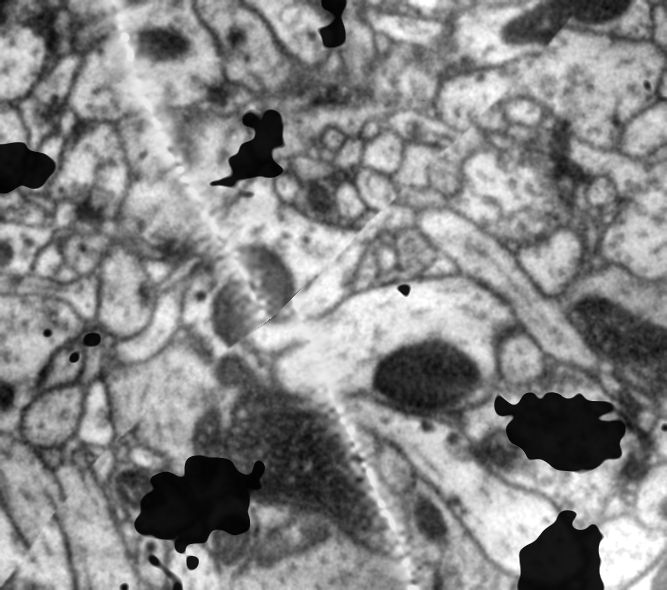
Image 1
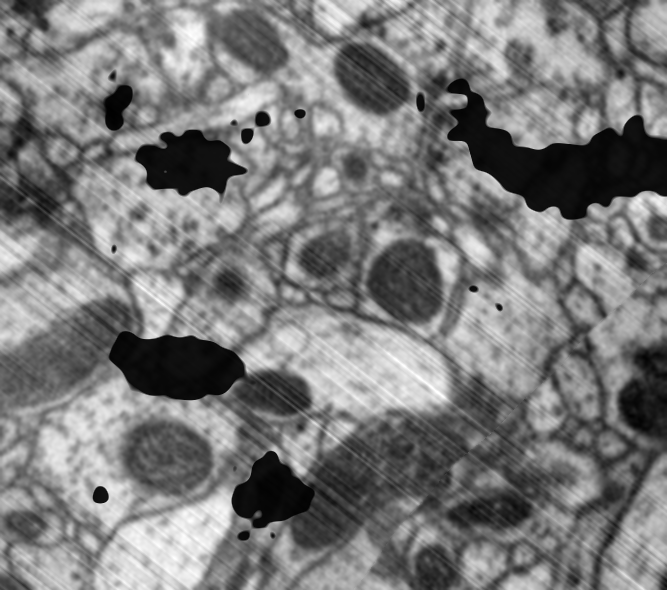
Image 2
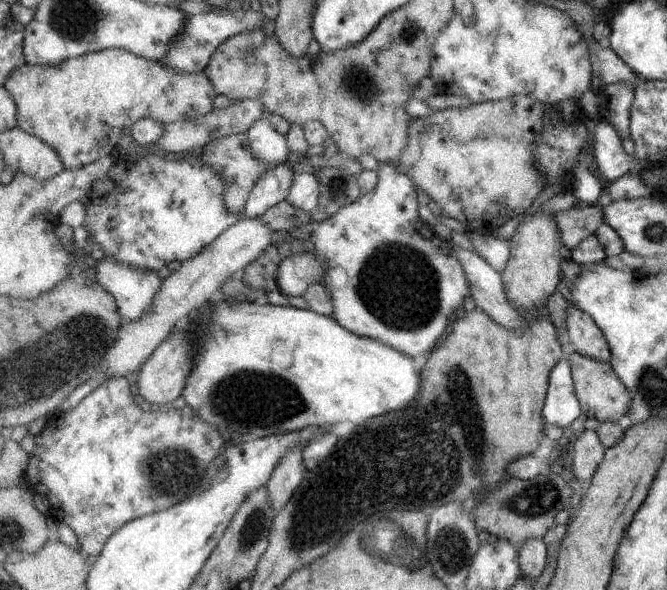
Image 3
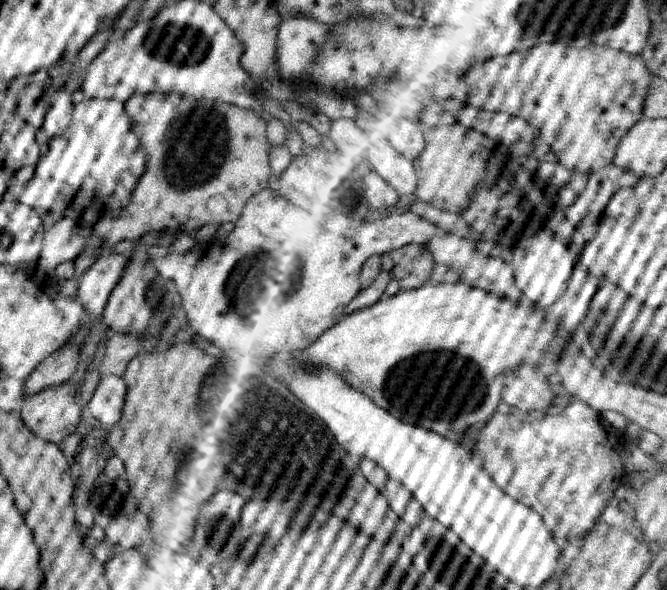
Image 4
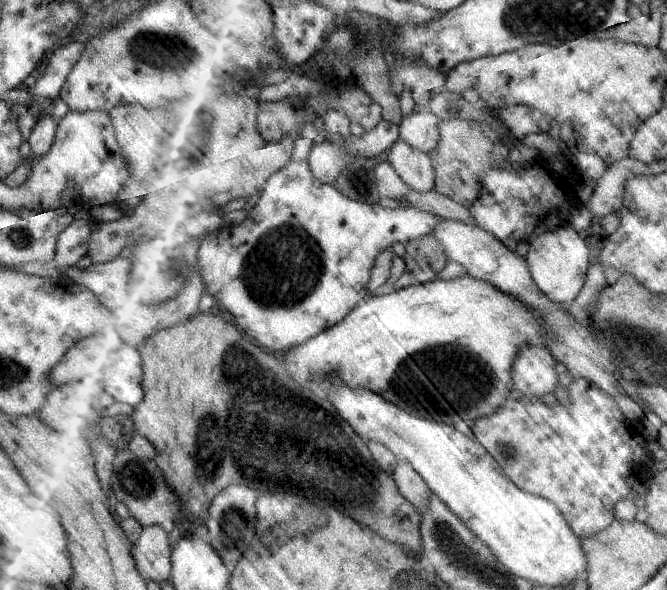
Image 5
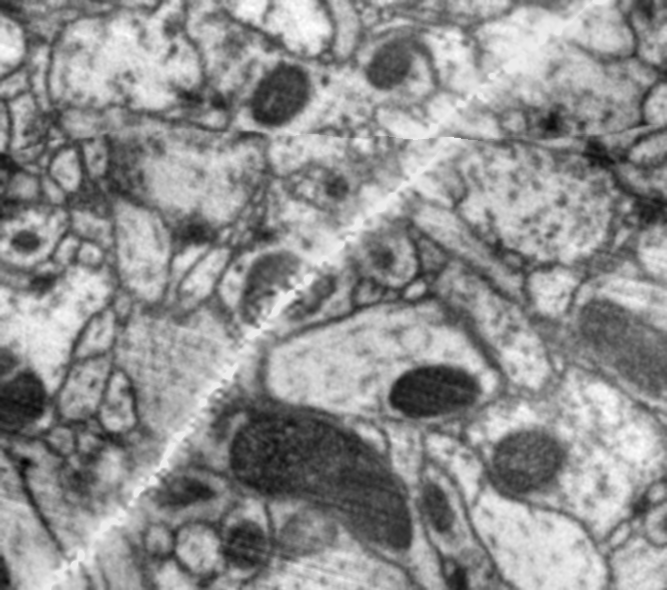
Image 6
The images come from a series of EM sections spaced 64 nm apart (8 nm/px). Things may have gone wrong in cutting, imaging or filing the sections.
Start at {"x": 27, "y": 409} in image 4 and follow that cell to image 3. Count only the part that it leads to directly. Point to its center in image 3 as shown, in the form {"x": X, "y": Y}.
{"x": 602, "y": 397}

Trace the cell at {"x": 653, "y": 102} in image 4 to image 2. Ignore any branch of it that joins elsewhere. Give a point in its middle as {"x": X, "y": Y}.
{"x": 1, "y": 104}

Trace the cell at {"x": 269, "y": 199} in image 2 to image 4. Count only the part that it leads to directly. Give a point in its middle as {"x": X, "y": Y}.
{"x": 385, "y": 160}

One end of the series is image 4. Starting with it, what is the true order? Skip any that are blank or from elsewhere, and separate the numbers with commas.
4, 5, 1, 3, 6, 2

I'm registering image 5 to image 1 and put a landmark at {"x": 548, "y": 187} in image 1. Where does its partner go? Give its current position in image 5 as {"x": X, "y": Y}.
{"x": 557, "y": 194}

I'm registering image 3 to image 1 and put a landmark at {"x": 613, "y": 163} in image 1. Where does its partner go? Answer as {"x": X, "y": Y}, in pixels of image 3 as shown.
{"x": 63, "y": 185}

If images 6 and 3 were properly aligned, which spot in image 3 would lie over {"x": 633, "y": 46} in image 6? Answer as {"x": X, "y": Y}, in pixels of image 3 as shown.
{"x": 22, "y": 53}

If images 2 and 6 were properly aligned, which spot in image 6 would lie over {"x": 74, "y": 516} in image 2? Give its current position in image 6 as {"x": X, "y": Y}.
{"x": 629, "y": 516}

